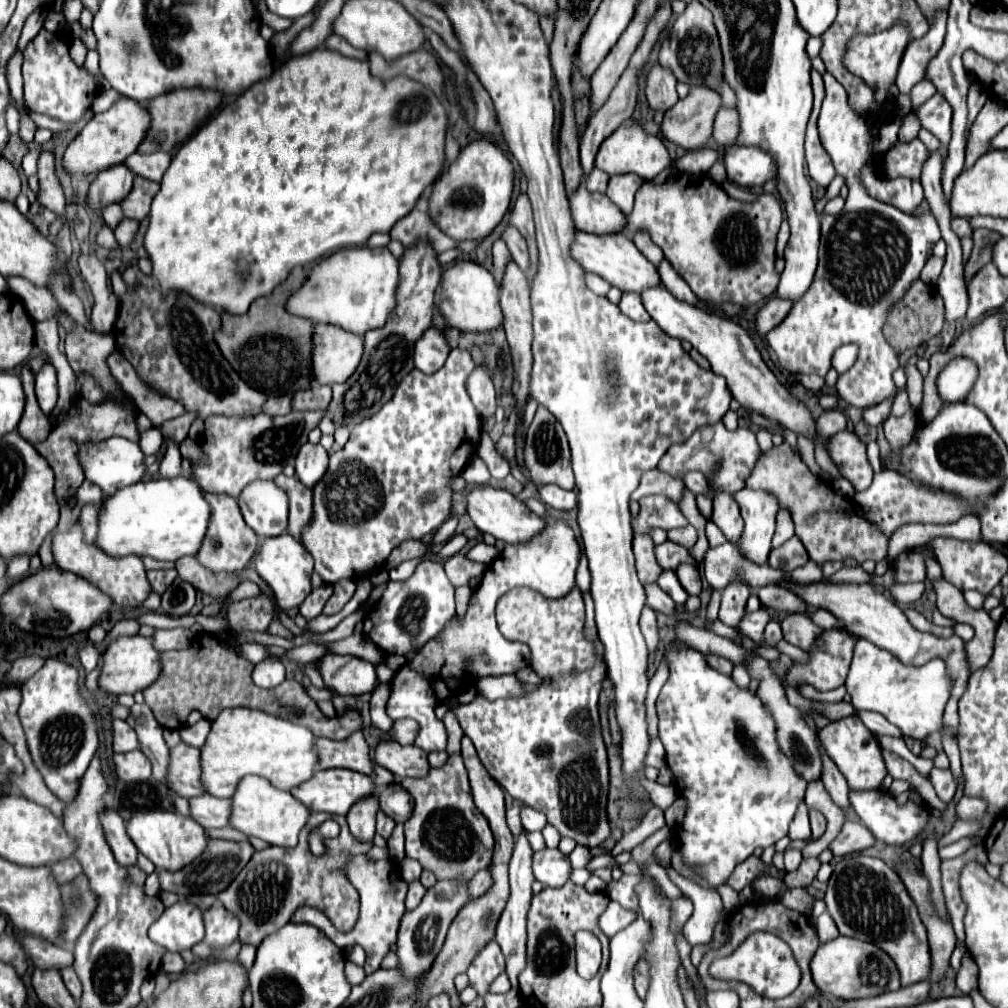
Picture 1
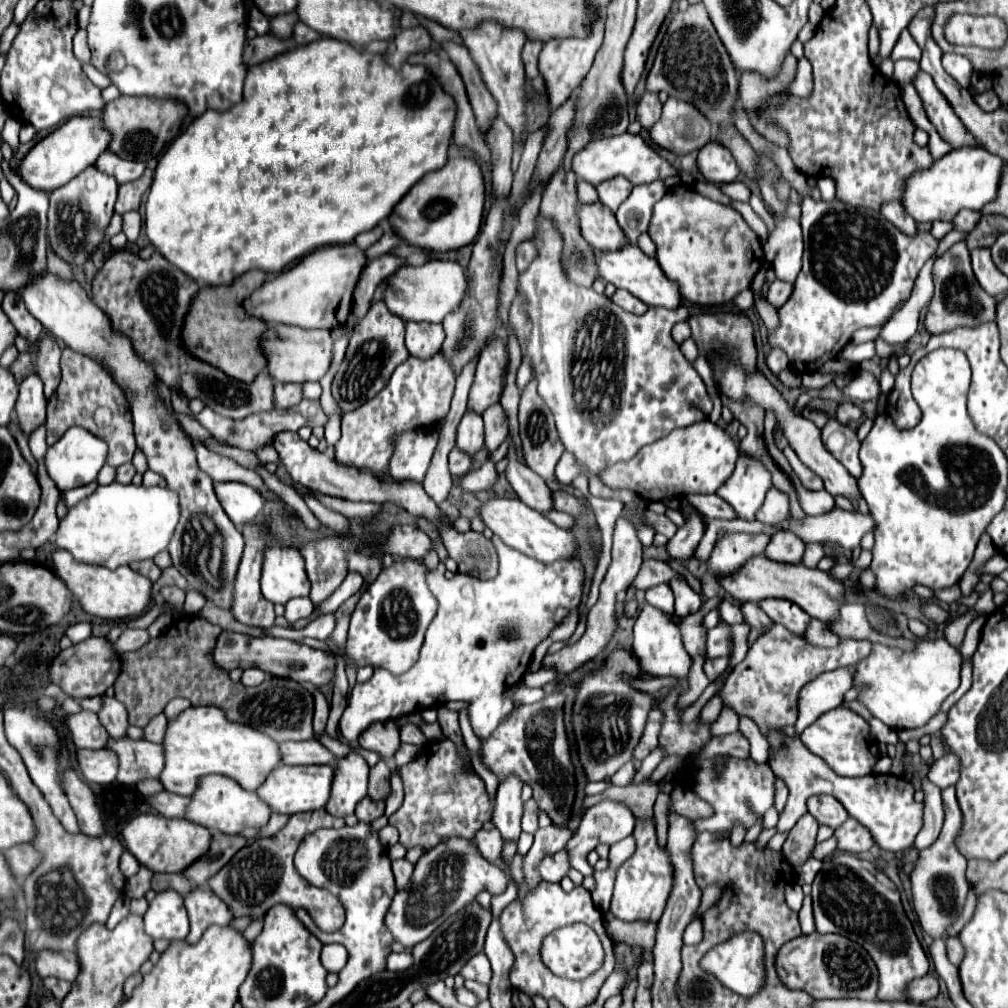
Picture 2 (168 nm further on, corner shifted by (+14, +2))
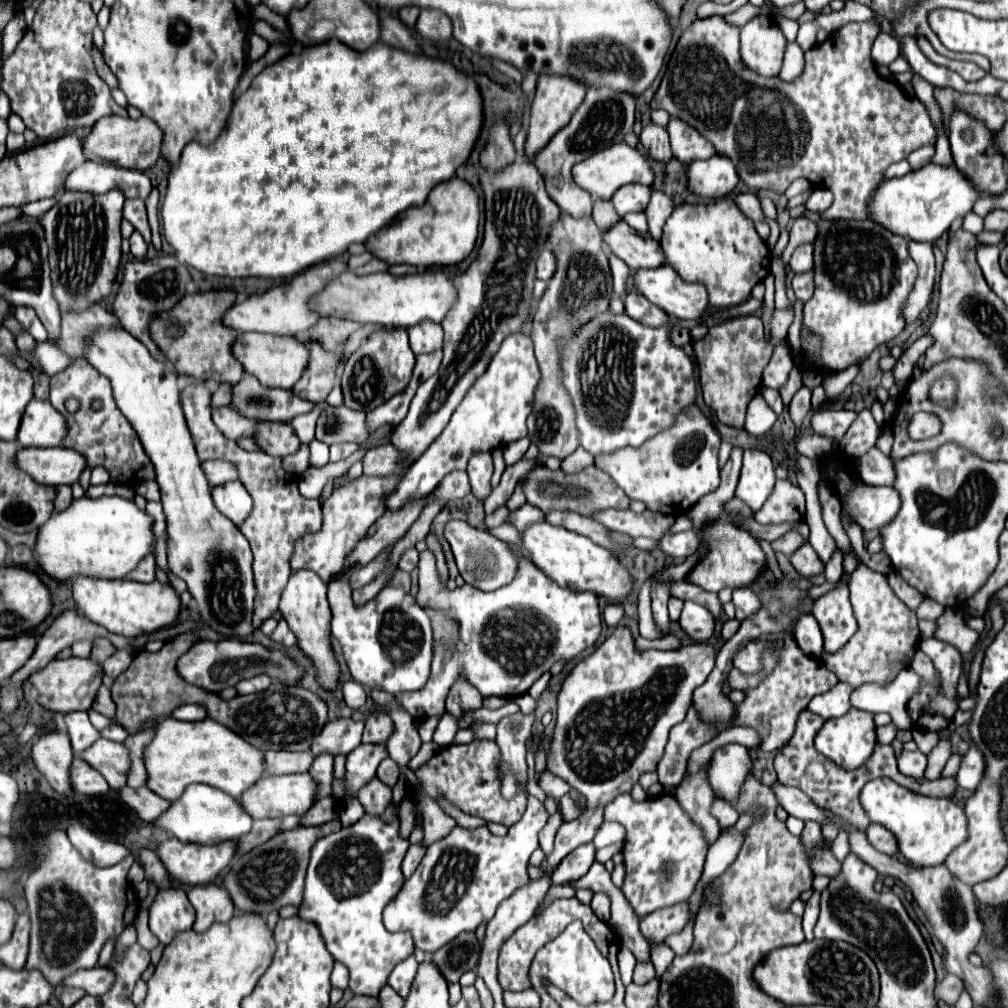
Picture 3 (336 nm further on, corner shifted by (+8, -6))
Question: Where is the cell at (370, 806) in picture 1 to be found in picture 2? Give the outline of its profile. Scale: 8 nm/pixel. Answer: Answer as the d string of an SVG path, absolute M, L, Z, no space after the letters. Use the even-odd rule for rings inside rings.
M349 752L345 758L339 758L335 764L331 798L325 804L325 810L341 818L355 812L357 802L367 796L367 778L369 766L361 754Z

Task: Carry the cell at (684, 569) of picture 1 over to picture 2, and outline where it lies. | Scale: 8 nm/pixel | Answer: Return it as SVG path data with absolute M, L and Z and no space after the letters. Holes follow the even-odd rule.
M673 580L669 584L675 594L675 616L685 618L689 614L695 614L701 608L701 596L683 580Z

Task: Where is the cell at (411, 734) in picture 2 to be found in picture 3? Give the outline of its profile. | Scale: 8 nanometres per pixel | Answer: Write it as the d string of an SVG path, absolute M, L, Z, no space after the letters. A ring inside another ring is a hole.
M427 718L417 730L419 730L419 736L421 736L421 742L431 742L431 736L433 736L433 730L437 726L437 720L439 718Z

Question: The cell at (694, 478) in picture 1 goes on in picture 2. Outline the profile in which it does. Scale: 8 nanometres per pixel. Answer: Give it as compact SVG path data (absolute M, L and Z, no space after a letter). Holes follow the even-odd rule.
M693 494L687 496L687 500L693 500L695 508L707 518L725 518L725 520L737 518L737 512L731 508L731 504L727 504L717 494Z

